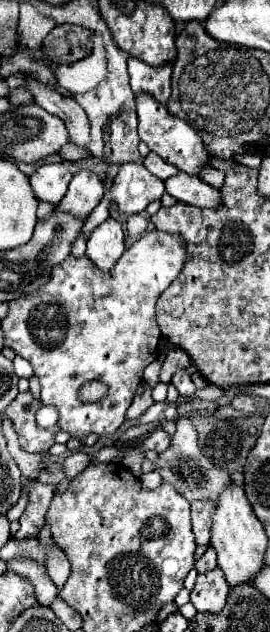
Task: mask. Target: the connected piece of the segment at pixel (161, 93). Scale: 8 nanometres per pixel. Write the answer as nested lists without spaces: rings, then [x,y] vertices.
[[[133,56],[127,60],[129,76],[131,76],[131,88],[133,94],[149,94],[163,106],[167,106],[169,92],[171,92],[171,66],[149,66],[143,64],[141,60],[135,60]]]

